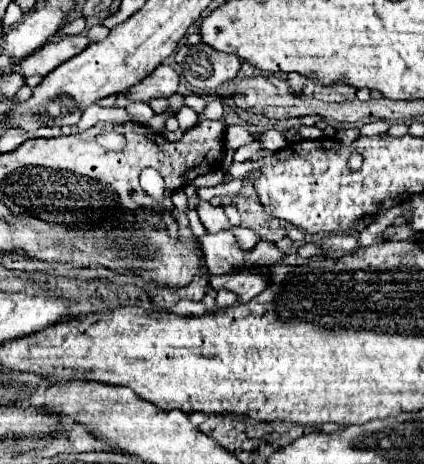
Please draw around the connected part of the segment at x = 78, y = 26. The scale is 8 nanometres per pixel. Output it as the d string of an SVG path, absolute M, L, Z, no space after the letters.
M80 17L63 26L61 32L63 35L77 35L84 30L85 26L86 26L86 19L84 17Z

